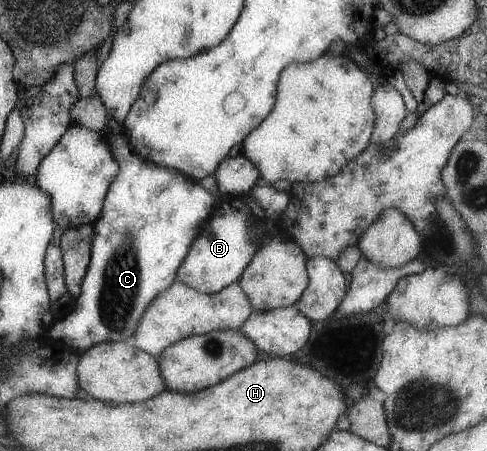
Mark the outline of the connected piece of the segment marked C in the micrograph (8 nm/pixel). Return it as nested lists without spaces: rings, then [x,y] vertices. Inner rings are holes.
[[[108,131],[106,142],[117,162],[119,171],[108,187],[99,217],[93,222],[90,258],[83,274],[80,294],[72,310],[61,319],[55,320],[45,335],[62,342],[80,354],[92,345],[105,342],[122,343],[131,337],[148,305],[165,291],[175,280],[179,264],[194,237],[206,224],[218,197],[208,193],[200,184],[179,173],[143,161],[130,150],[124,135],[113,135]]]

